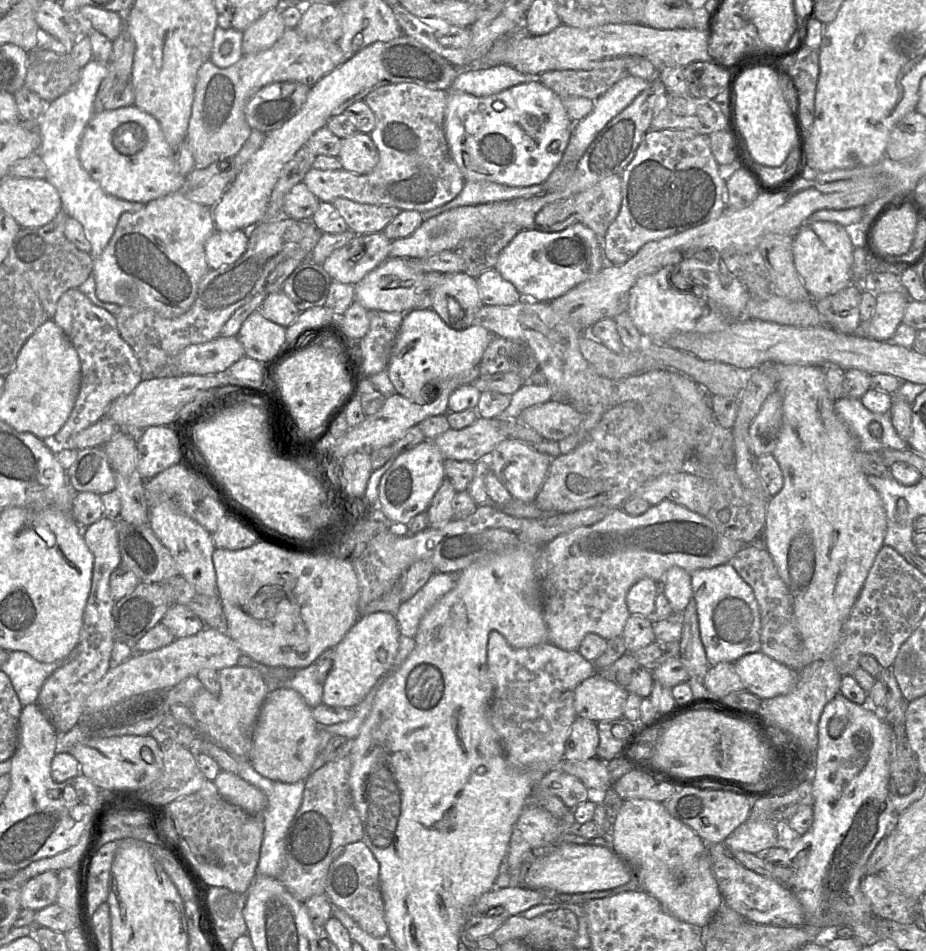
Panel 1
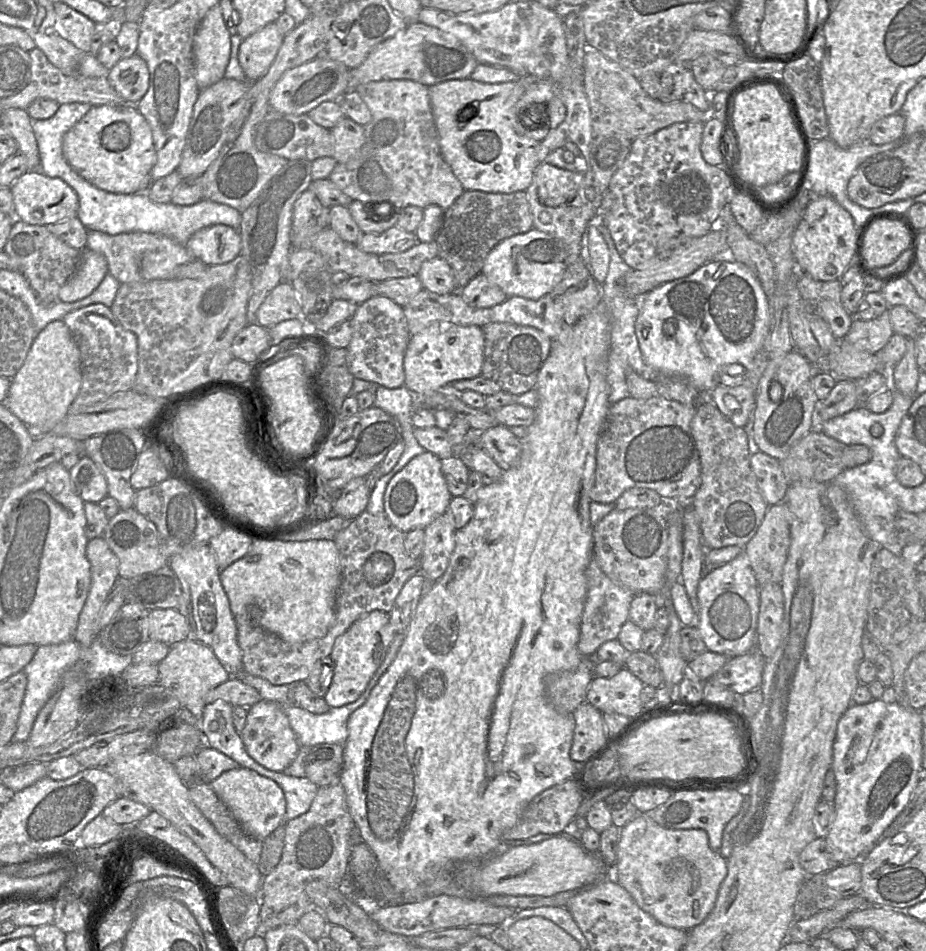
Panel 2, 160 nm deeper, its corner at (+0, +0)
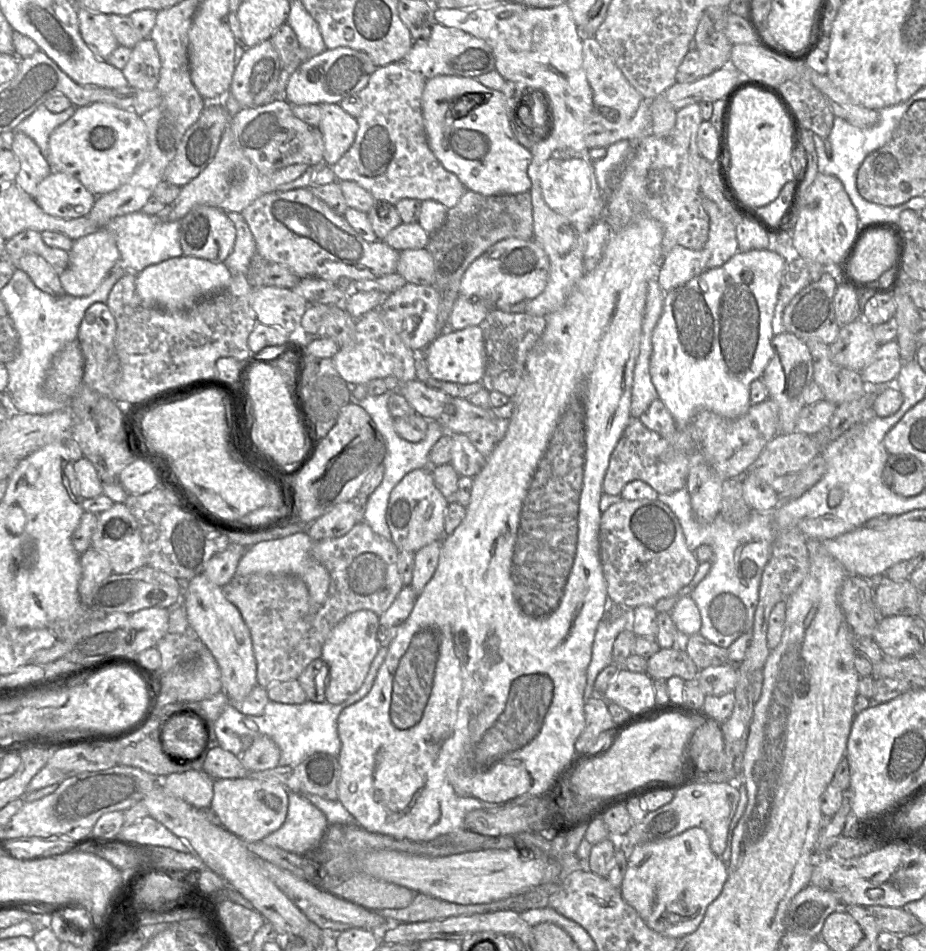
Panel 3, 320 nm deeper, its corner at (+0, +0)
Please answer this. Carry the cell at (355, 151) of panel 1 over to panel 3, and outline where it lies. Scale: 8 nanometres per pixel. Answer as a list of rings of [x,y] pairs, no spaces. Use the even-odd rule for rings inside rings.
[[[322,103],[319,129],[324,141],[324,163],[333,166],[351,147],[358,121],[337,103]]]

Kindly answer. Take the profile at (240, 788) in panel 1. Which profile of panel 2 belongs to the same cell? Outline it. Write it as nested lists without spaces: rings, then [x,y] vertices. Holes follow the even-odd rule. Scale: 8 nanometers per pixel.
[[[239,767],[223,772],[210,782],[210,787],[248,835],[264,840],[284,824],[286,800],[282,789],[273,780]]]

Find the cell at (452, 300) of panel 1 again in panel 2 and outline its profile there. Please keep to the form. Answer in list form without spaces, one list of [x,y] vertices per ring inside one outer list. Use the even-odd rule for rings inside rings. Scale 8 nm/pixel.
[[[440,257],[425,261],[417,274],[423,288],[437,294],[456,292],[452,268]]]

